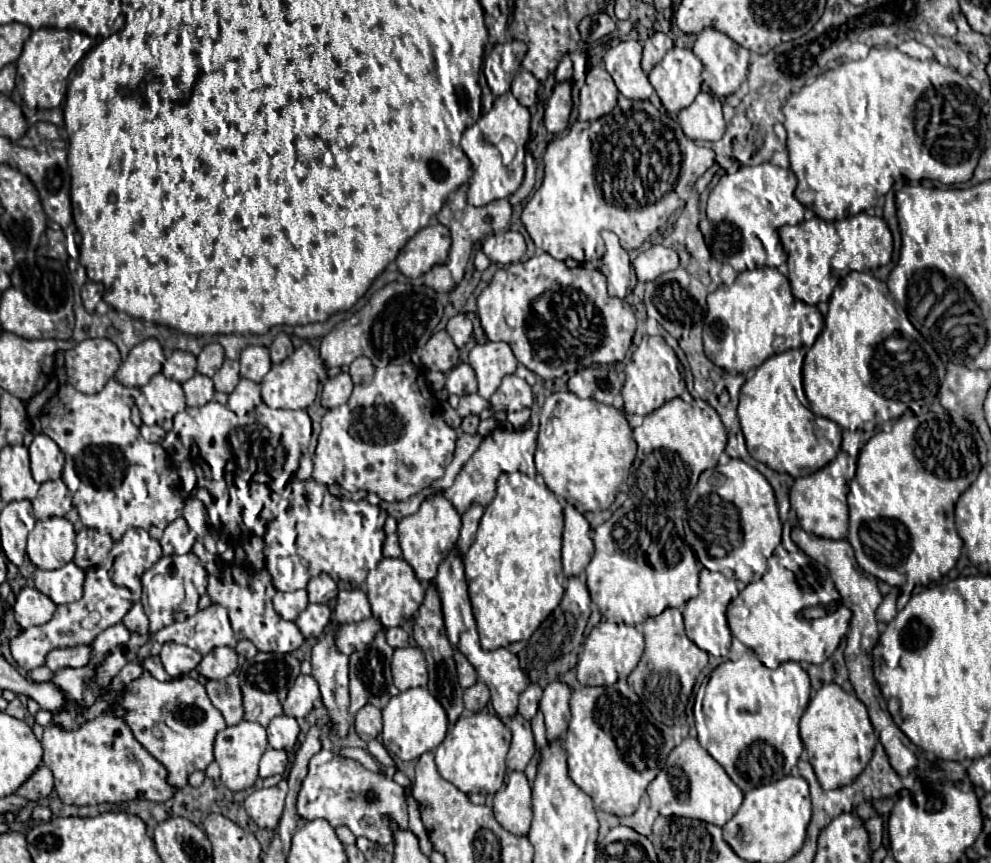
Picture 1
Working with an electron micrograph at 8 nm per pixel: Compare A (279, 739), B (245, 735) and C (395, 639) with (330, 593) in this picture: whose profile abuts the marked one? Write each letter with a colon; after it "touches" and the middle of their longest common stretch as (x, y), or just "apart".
A: apart
B: apart
C: apart

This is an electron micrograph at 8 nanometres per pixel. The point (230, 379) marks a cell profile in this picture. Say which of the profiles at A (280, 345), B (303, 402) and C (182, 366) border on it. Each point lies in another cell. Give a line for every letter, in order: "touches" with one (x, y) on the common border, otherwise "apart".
A: apart
B: apart
C: apart

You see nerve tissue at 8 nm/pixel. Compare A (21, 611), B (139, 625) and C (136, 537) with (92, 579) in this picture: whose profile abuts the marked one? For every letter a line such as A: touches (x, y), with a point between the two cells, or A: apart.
A: touches (40, 624)
B: touches (129, 609)
C: touches (116, 584)

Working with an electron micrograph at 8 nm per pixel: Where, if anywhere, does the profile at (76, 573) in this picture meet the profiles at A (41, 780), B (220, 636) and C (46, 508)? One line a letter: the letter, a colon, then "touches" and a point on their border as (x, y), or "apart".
A: apart
B: apart
C: apart

